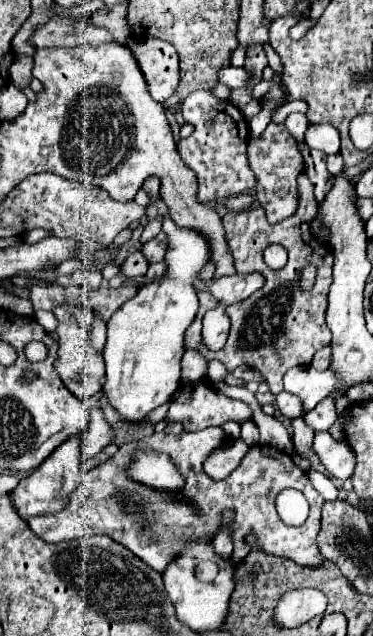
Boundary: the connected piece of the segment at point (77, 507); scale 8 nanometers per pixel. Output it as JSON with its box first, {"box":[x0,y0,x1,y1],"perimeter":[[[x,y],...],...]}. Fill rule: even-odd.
{"box":[28,426,324,574],"perimeter":[[[214,426],[200,432],[184,432],[178,438],[164,432],[152,434],[148,436],[150,444],[140,444],[138,440],[122,444],[112,458],[86,472],[82,484],[68,496],[68,504],[62,512],[52,516],[32,516],[28,526],[44,542],[64,542],[80,536],[106,534],[118,544],[126,546],[158,574],[164,574],[166,566],[182,552],[184,544],[190,540],[210,542],[224,526],[224,512],[232,510],[234,520],[228,524],[228,528],[234,542],[234,562],[240,562],[250,554],[252,546],[246,542],[246,536],[254,534],[256,546],[266,554],[292,558],[304,566],[318,566],[322,556],[316,546],[316,534],[324,498],[312,488],[306,472],[294,464],[292,456],[280,450],[274,450],[274,466],[268,466],[268,456],[258,446],[252,446],[242,458],[240,466],[226,480],[212,480],[202,466],[216,448],[224,446],[224,438],[224,430]],[[138,448],[150,448],[154,452],[168,454],[180,470],[184,486],[178,492],[156,492],[156,488],[146,488],[146,484],[132,480],[128,476],[128,466],[132,462],[132,452]],[[284,488],[300,490],[310,502],[310,514],[302,526],[286,526],[276,514],[274,498]]]}

